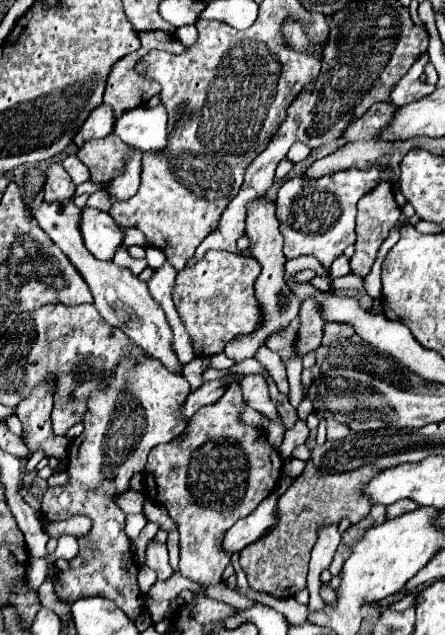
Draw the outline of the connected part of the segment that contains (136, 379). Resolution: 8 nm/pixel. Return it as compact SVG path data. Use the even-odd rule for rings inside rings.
M126 355L116 371L112 371L112 383L104 387L104 391L92 391L88 399L88 415L84 417L84 433L78 439L70 441L68 447L68 483L60 487L50 487L42 497L42 513L46 517L66 519L72 515L86 515L92 519L92 531L86 537L80 537L80 555L70 561L70 569L62 571L60 583L56 583L56 593L68 601L68 605L80 597L106 597L114 601L130 619L136 619L142 613L144 597L136 583L138 565L130 557L130 539L124 533L126 513L118 507L116 497L130 489L132 475L144 469L148 453L152 447L160 443L170 443L176 439L184 427L188 425L186 419L180 419L180 403L190 393L190 385L182 375L170 373L160 361L148 357L140 359L142 363L132 363L132 357Z

